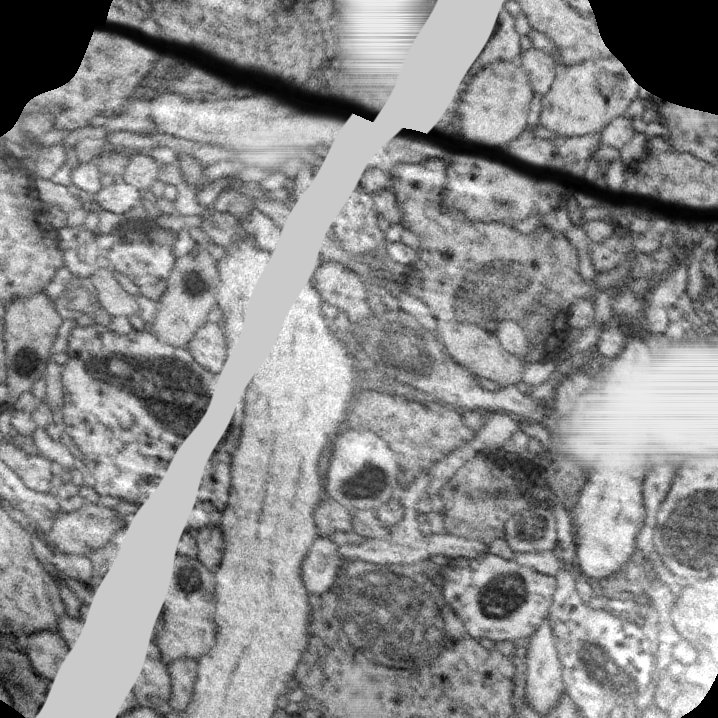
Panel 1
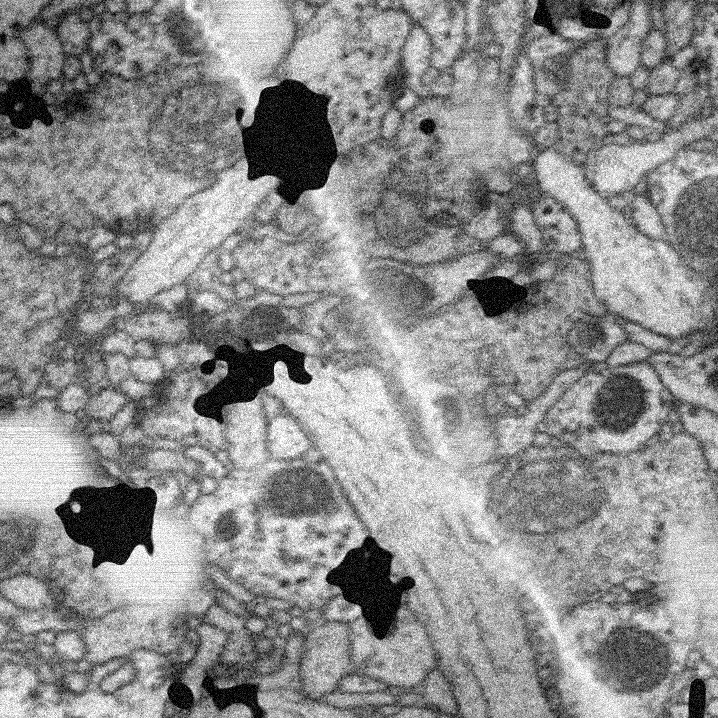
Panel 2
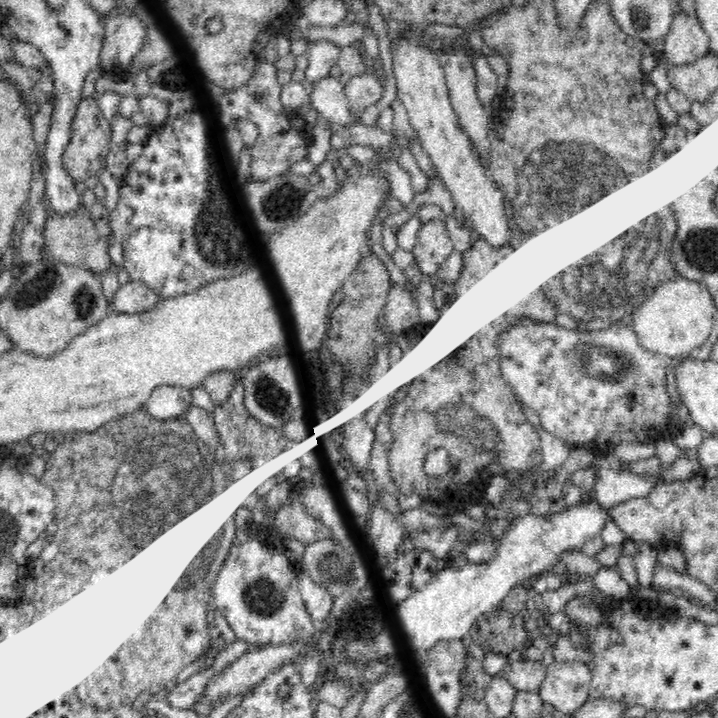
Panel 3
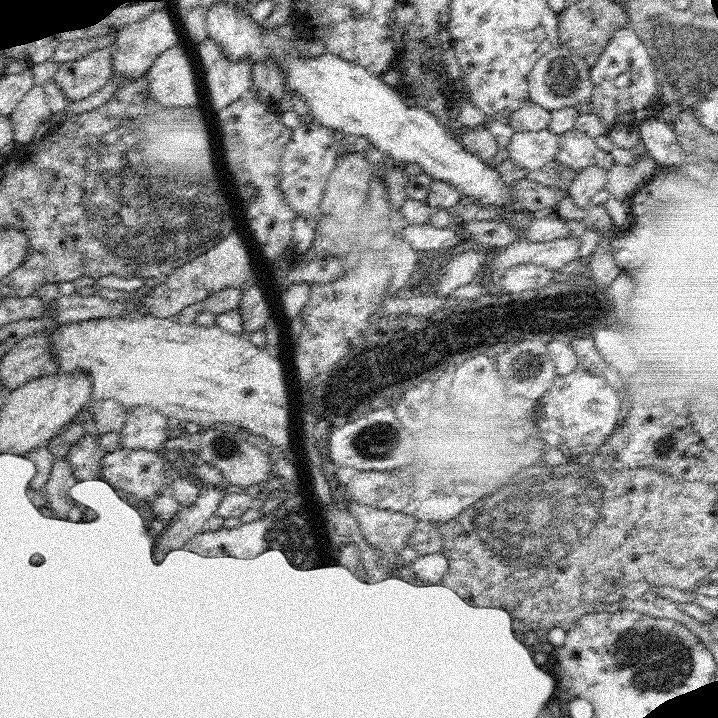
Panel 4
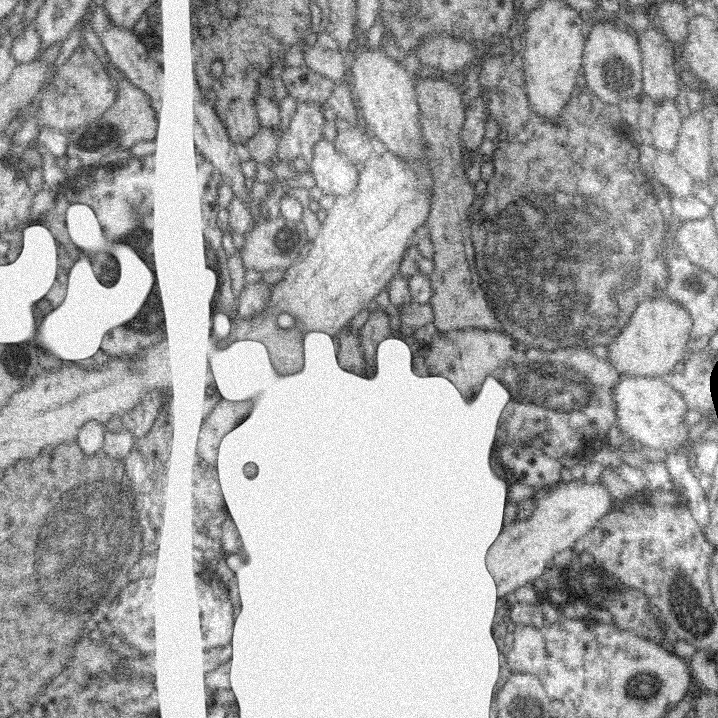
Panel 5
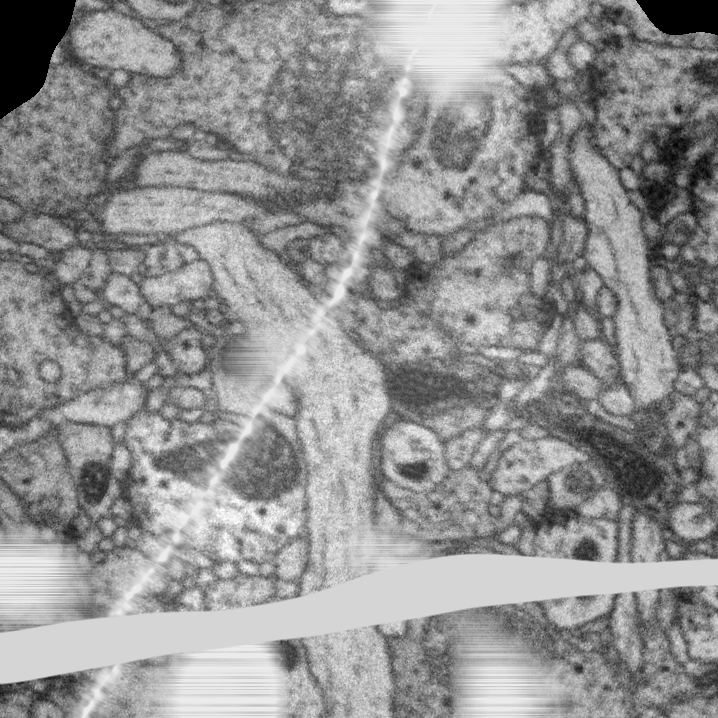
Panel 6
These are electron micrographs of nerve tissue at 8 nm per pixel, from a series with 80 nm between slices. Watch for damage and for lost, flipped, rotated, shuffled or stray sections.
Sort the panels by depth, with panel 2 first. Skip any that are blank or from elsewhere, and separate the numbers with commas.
2, 1, 3, 6, 5, 4

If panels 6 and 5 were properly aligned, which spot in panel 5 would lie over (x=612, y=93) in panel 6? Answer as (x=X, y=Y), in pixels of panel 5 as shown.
(x=634, y=519)

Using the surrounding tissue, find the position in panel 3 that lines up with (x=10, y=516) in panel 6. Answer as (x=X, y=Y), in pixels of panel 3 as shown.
(x=115, y=3)

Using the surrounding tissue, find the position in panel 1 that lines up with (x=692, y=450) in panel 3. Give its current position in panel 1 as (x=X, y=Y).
(x=605, y=153)

